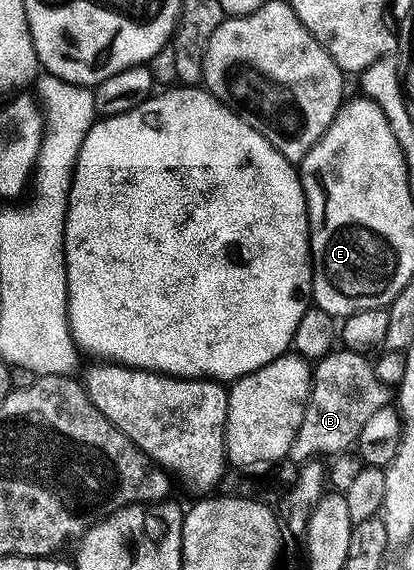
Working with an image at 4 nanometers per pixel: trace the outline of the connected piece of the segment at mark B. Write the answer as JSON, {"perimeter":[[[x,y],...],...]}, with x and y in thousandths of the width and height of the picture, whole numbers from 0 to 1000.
{"perimeter":[[[809,611],[758,637],[751,660],[751,691],[742,696],[727,751],[703,781],[700,809],[729,814],[768,805],[771,796],[816,800],[845,791],[865,777],[872,751],[901,723],[937,711],[937,679],[925,677],[906,651],[874,621],[836,611]]]}

